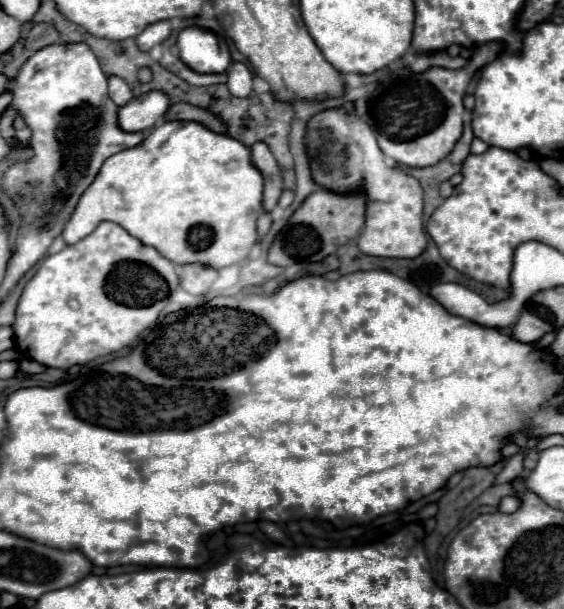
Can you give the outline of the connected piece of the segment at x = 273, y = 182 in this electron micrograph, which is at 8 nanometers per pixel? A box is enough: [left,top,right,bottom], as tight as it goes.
[252,143,282,211]

